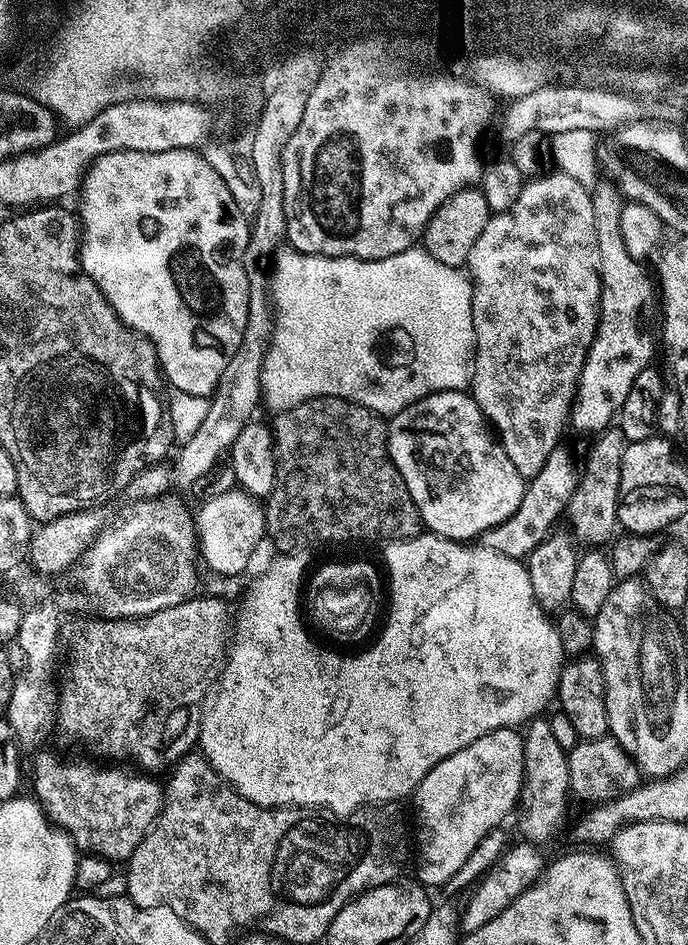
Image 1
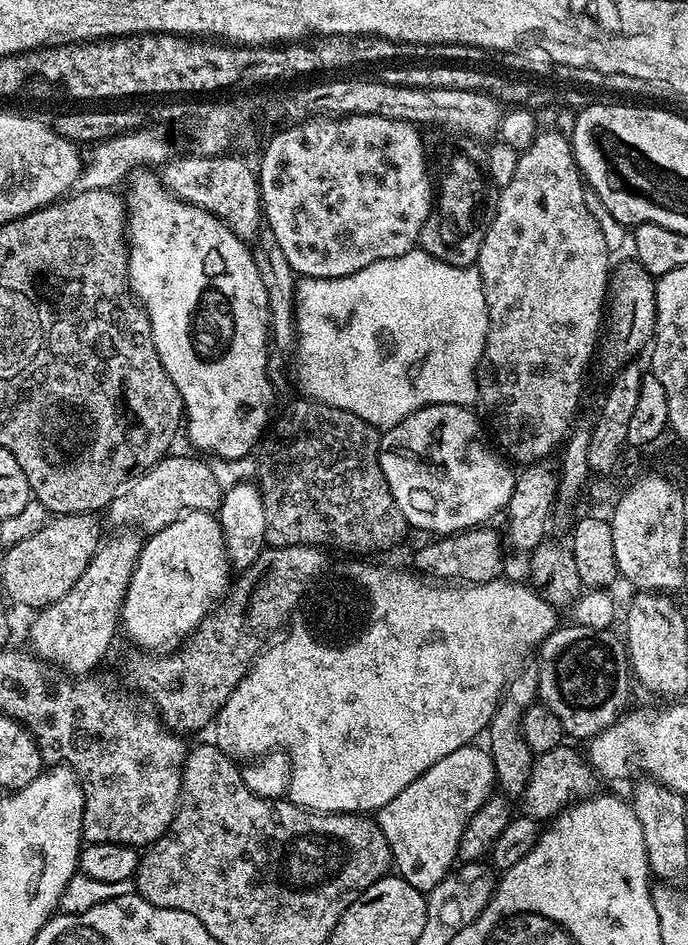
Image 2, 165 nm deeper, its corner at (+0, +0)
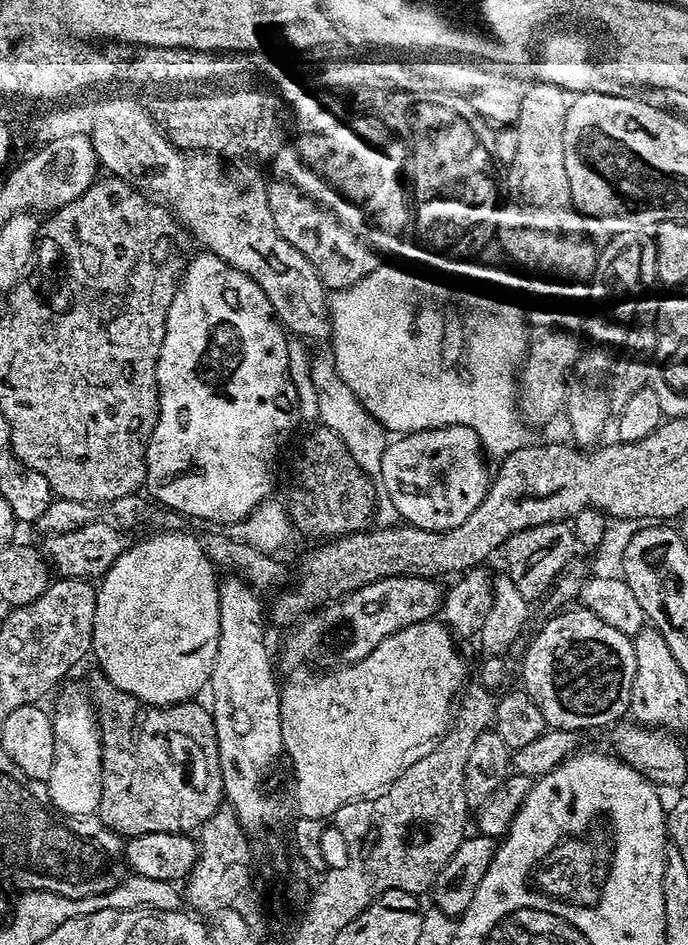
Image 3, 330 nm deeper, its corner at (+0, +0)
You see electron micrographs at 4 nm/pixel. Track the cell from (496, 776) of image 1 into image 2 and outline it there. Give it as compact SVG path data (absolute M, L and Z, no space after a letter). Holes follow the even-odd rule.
M471 743L464 748L454 750L454 754L446 754L446 758L434 762L430 770L414 778L414 782L410 782L410 786L406 786L402 794L390 798L390 802L386 802L386 806L382 806L375 813L374 819L380 825L382 834L392 851L395 871L406 882L410 882L410 886L425 894L432 892L434 886L438 886L438 882L442 882L442 878L447 876L453 865L457 863L456 851L460 845L462 830L466 830L470 818L474 818L474 814L494 794L494 789L497 787L492 755L488 753L487 747L476 747L475 743Z

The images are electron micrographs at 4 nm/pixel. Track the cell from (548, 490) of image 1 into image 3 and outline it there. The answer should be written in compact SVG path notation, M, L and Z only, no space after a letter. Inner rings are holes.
M387 576L378 582L362 586L343 602L327 605L323 612L327 616L350 616L353 620L350 629L352 645L348 648L347 659L355 662L369 656L378 642L390 638L390 634L406 626L425 624L426 621L439 617L444 607L445 591L445 585L430 576Z

